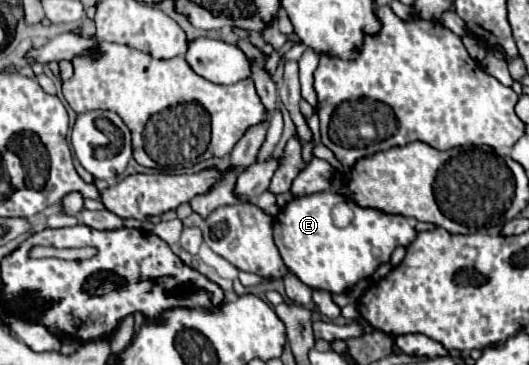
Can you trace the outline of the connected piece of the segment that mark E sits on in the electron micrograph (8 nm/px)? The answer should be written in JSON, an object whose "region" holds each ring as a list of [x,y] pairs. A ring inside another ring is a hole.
{"region":[[[323,191],[297,197],[287,203],[273,221],[275,245],[289,267],[307,287],[321,289],[331,295],[341,295],[353,289],[361,279],[367,279],[383,263],[389,263],[395,247],[409,247],[417,231],[403,215],[387,215],[375,209],[353,205],[353,221],[349,227],[335,227],[331,211],[343,197],[337,191]]]}

